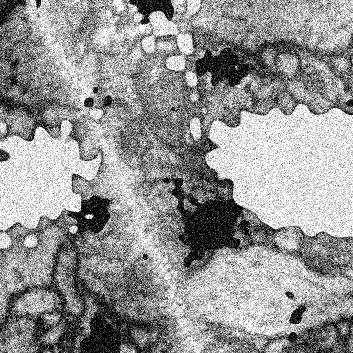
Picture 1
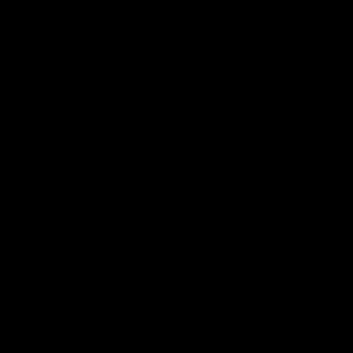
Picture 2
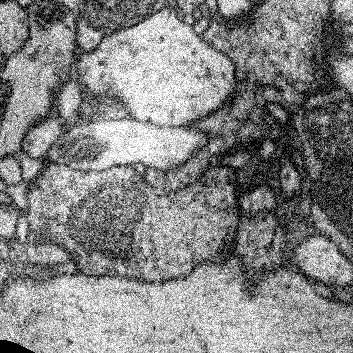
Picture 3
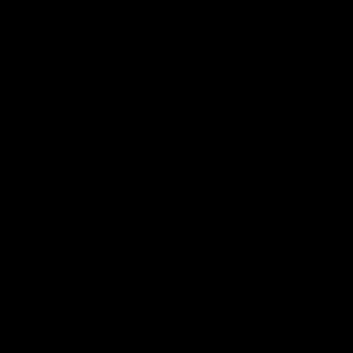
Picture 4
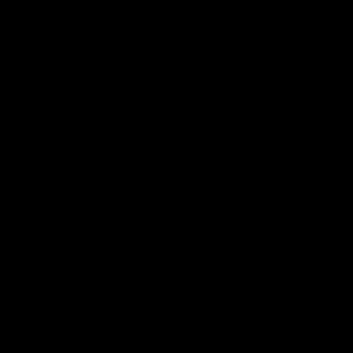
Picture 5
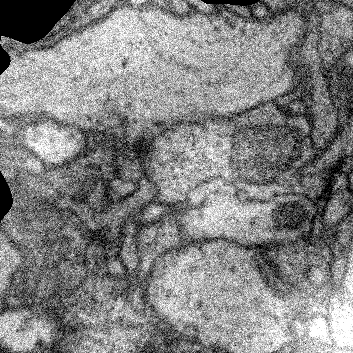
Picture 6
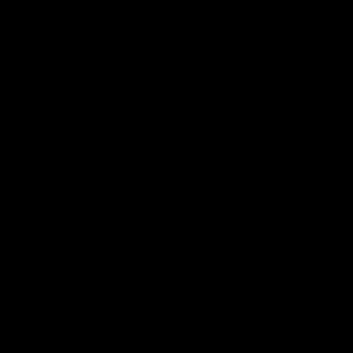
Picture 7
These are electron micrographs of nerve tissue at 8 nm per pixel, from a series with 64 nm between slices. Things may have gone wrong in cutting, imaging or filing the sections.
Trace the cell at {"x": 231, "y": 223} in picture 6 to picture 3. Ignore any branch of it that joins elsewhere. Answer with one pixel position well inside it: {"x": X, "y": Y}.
{"x": 99, "y": 143}

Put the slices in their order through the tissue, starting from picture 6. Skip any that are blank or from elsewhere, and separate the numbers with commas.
6, 3, 1

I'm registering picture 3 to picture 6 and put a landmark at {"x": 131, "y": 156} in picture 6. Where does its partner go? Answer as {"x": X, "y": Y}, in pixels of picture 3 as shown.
{"x": 243, "y": 235}

